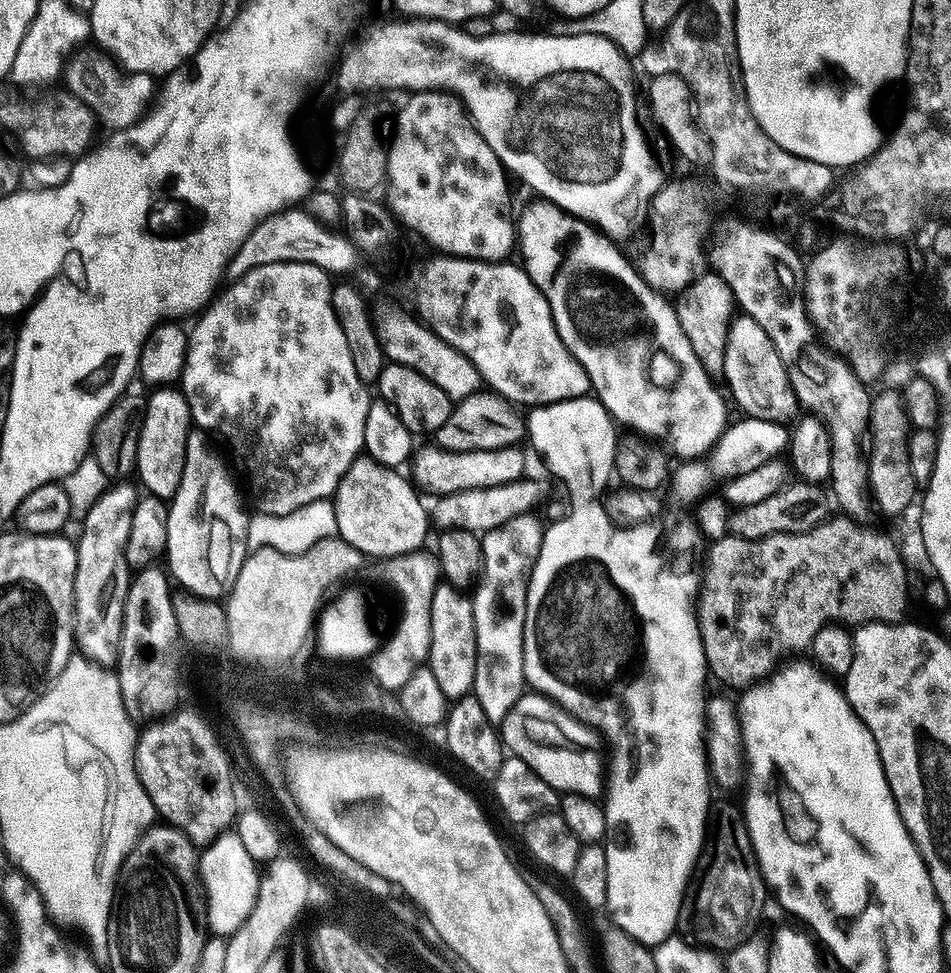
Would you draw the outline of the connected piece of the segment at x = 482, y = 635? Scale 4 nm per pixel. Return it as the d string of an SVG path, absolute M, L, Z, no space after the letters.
M533 515L519 516L506 522L500 528L483 533L480 549L484 555L482 575L476 592L471 593L474 610L474 630L476 631L476 669L471 695L475 696L478 706L486 710L486 718L494 725L503 725L506 714L519 702L526 692L524 679L524 623L526 622L526 598L528 583L536 565L542 546L545 525L533 519Z

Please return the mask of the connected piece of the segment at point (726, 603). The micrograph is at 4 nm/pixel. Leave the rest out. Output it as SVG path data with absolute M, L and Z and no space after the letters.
M848 514L829 515L818 526L814 526L805 532L780 532L777 536L767 536L757 540L747 540L741 536L725 534L713 539L708 548L708 557L704 560L704 573L698 576L698 591L694 596L694 611L696 622L700 627L700 637L704 647L704 662L709 673L712 672L724 684L732 688L748 690L761 682L767 681L783 665L787 656L795 652L811 649L814 642L814 634L822 630L828 624L841 626L859 626L861 624L902 624L909 619L908 603L912 600L912 592L908 589L909 565L899 543L896 544L884 532L871 528L868 524L859 524L856 518Z

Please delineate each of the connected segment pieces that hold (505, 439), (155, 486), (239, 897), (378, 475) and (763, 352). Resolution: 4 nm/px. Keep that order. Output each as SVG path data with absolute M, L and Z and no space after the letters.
M488 390L478 391L453 407L450 418L434 433L435 445L447 452L489 452L494 449L513 447L520 442L520 438L523 439L526 432L523 417L519 417L515 411L517 412L517 409L504 397Z
M160 386L151 397L147 397L144 406L144 421L138 438L135 475L140 475L139 483L144 483L143 491L149 496L158 496L161 500L171 501L173 494L182 482L182 470L186 462L188 436L193 432L192 411L188 397L176 386Z
M232 830L225 831L199 853L198 876L206 897L206 924L213 933L228 938L247 922L259 894L261 873L256 869L258 864Z
M368 455L357 456L334 493L339 539L357 548L365 557L395 558L423 549L430 529L430 512L407 480Z
M745 314L733 315L728 326L728 341L722 371L728 379L726 392L731 403L733 405L736 403L744 411L741 413L745 417L753 420L769 420L783 425L787 425L788 420L797 419L798 397L796 391L791 388L787 368L778 356L769 335L758 326L754 318Z

